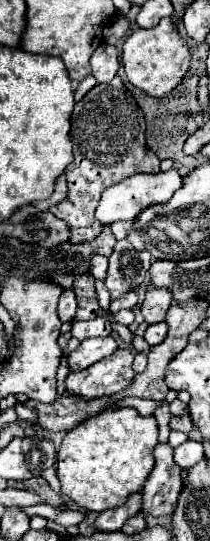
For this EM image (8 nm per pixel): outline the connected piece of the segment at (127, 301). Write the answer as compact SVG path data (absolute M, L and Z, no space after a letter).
M132 291L132 293L126 293L124 297L120 297L120 299L112 301L110 311L112 311L112 313L118 313L120 309L132 309L132 307L136 305L136 301L138 301L138 297L136 297L136 293L134 293L134 291Z

